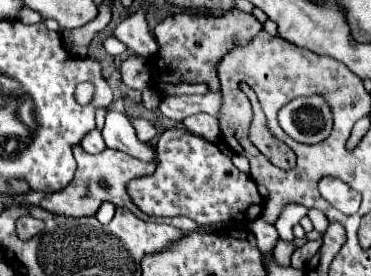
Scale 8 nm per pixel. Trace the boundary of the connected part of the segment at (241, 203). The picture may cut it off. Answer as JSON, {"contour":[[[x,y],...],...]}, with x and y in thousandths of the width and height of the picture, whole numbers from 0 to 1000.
{"contour":[[[458,464],[453,478],[431,486],[420,522],[426,551],[426,601],[415,630],[350,652],[345,703],[356,732],[399,783],[507,783],[534,812],[582,812],[598,797],[685,797],[706,775],[712,717],[701,710],[685,652],[674,630],[647,623],[615,565],[604,565],[582,522],[550,507],[544,493],[496,478],[491,464]]]}

